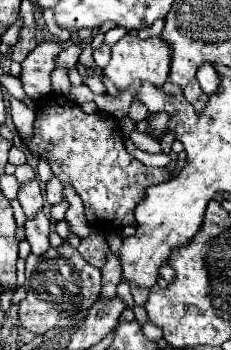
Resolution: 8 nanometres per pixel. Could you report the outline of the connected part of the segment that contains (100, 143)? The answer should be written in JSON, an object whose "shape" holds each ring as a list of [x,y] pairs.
{"shape":[[[52,94],[52,96],[44,96],[38,100],[32,138],[30,140],[22,138],[22,142],[28,146],[28,150],[34,156],[46,158],[50,162],[50,168],[52,168],[54,176],[60,178],[60,182],[72,184],[72,188],[84,202],[88,224],[92,226],[94,232],[100,232],[100,234],[110,234],[110,232],[118,232],[118,228],[134,226],[134,208],[142,200],[146,188],[152,184],[160,184],[172,176],[170,172],[166,172],[166,168],[148,168],[142,162],[138,162],[124,148],[123,137],[120,134],[120,126],[111,114],[99,110],[94,114],[86,114],[72,100],[58,98],[58,96],[54,100],[54,94]]]}

